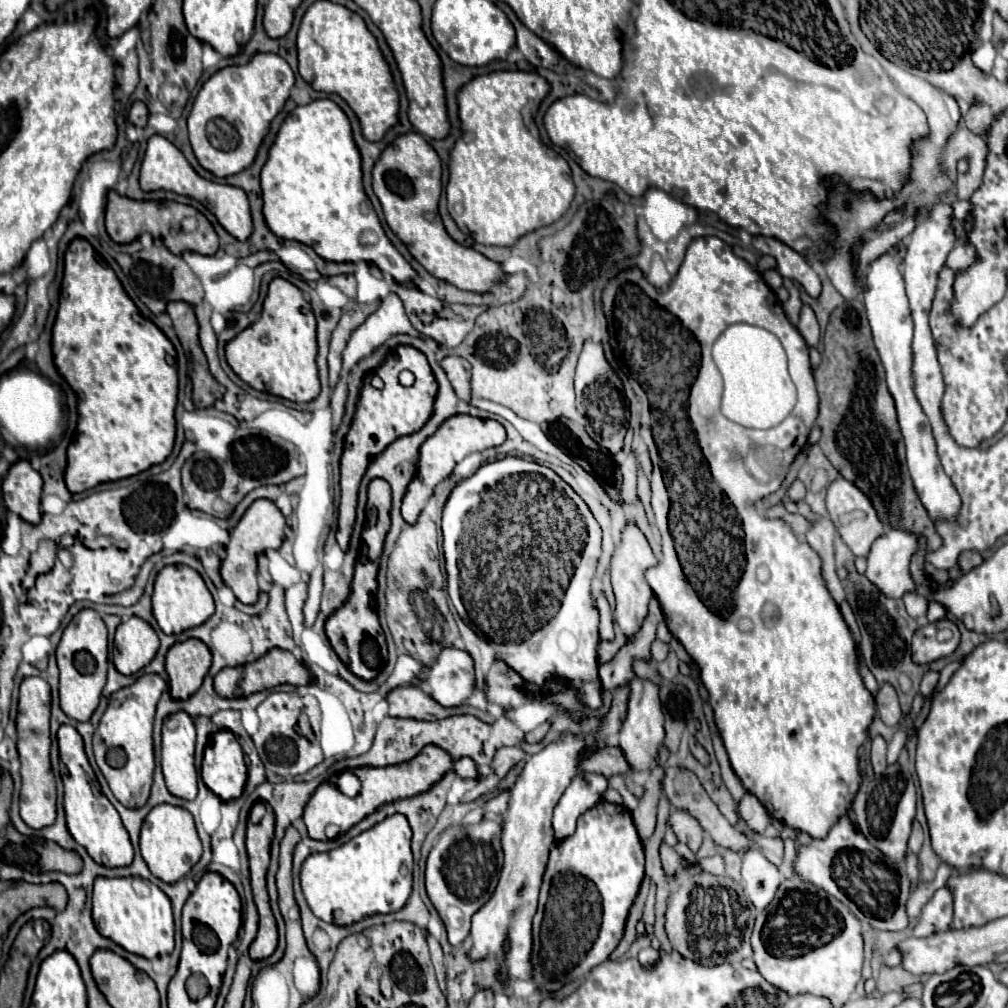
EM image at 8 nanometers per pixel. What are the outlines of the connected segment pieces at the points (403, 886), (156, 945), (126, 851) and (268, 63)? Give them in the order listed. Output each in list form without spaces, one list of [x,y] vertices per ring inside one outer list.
[[[392,815],[328,853],[310,855],[302,865],[300,879],[312,913],[326,923],[348,927],[364,917],[402,909],[412,891],[410,837],[406,817]]]
[[[98,877],[94,881],[92,919],[100,935],[112,939],[128,953],[140,955],[144,959],[154,959],[174,951],[175,925],[170,899],[148,880],[140,877]]]
[[[62,725],[58,729],[60,775],[64,781],[64,811],[68,831],[78,845],[82,845],[88,855],[104,867],[128,867],[134,859],[134,849],[124,829],[118,811],[102,795],[94,771],[86,759],[84,743],[80,733],[72,725]]]
[[[256,53],[248,65],[226,67],[214,73],[198,91],[188,117],[188,133],[198,163],[216,177],[230,177],[248,169],[270,123],[284,109],[294,87],[294,71],[274,53]]]

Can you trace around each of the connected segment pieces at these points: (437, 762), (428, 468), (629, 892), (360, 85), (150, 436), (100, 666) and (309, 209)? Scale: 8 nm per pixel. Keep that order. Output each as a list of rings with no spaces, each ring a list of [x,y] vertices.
[[[428,745],[422,749],[422,753],[418,757],[414,757],[412,761],[406,761],[402,765],[396,765],[396,767],[358,767],[358,769],[354,769],[354,775],[362,783],[362,789],[356,797],[342,795],[334,783],[326,781],[316,789],[316,793],[310,797],[308,805],[304,807],[304,823],[308,827],[308,837],[316,839],[316,841],[326,841],[324,829],[330,823],[338,825],[342,829],[342,833],[346,833],[350,827],[354,827],[358,821],[362,821],[364,817],[374,813],[378,807],[398,801],[398,799],[426,793],[434,783],[438,783],[450,771],[450,767],[454,767],[454,763],[450,761],[450,755],[440,747]]]
[[[454,415],[448,421],[444,421],[438,431],[426,439],[426,443],[420,447],[420,463],[418,463],[418,475],[408,485],[408,491],[402,501],[402,517],[404,521],[418,521],[418,513],[426,507],[428,499],[434,493],[434,487],[444,481],[456,467],[456,459],[464,459],[466,455],[474,451],[484,451],[490,447],[498,447],[506,441],[506,431],[498,421],[492,419],[476,419],[470,415]]]
[[[600,801],[588,809],[580,819],[574,835],[558,843],[550,851],[550,861],[540,887],[538,911],[532,919],[532,981],[542,993],[560,991],[566,981],[566,971],[592,971],[604,963],[610,953],[618,947],[628,911],[636,899],[638,887],[644,877],[644,851],[638,831],[632,823],[630,813],[622,805]]]
[[[330,1],[312,3],[298,29],[298,61],[306,83],[316,91],[340,95],[352,107],[368,141],[380,141],[398,123],[400,95],[390,65],[358,13]]]
[[[74,239],[66,251],[64,257],[64,279],[62,279],[62,293],[60,293],[60,307],[58,307],[58,317],[54,323],[54,331],[52,331],[52,351],[54,351],[54,363],[60,371],[60,375],[68,381],[68,385],[72,387],[72,391],[78,395],[78,435],[74,439],[74,443],[70,443],[68,447],[68,465],[66,465],[66,487],[70,489],[70,493],[82,493],[86,489],[92,489],[100,483],[110,483],[110,481],[120,481],[132,475],[138,475],[142,471],[146,471],[152,465],[162,463],[170,453],[172,453],[172,445],[174,445],[174,435],[176,435],[176,419],[174,419],[174,409],[176,409],[176,401],[178,401],[178,369],[176,369],[176,351],[174,345],[166,339],[166,335],[150,321],[138,315],[136,305],[132,303],[132,299],[126,295],[126,291],[122,289],[116,273],[98,261],[96,251],[92,249],[92,245],[86,239]]]
[[[82,609],[62,633],[56,649],[60,669],[60,707],[74,721],[88,721],[100,703],[100,693],[106,683],[108,669],[108,635],[106,625],[94,609]]]
[[[316,99],[310,105],[296,107],[282,123],[278,137],[262,167],[262,199],[264,217],[270,231],[282,239],[294,239],[312,247],[324,261],[334,263],[374,263],[380,271],[390,273],[402,285],[416,285],[418,275],[408,261],[396,251],[386,237],[380,219],[364,191],[362,183],[362,153],[352,137],[352,125],[346,113],[330,99]]]

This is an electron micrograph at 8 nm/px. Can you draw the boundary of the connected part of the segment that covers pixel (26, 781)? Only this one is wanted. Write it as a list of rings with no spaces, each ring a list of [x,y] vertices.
[[[26,677],[19,687],[18,699],[18,755],[22,767],[20,789],[20,817],[32,829],[44,829],[56,819],[56,781],[50,762],[50,685],[42,677]]]

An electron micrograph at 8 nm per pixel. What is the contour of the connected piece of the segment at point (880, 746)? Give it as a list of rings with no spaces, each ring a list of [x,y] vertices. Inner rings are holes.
[[[882,737],[872,739],[872,771],[874,775],[884,773],[886,769],[886,741]]]

